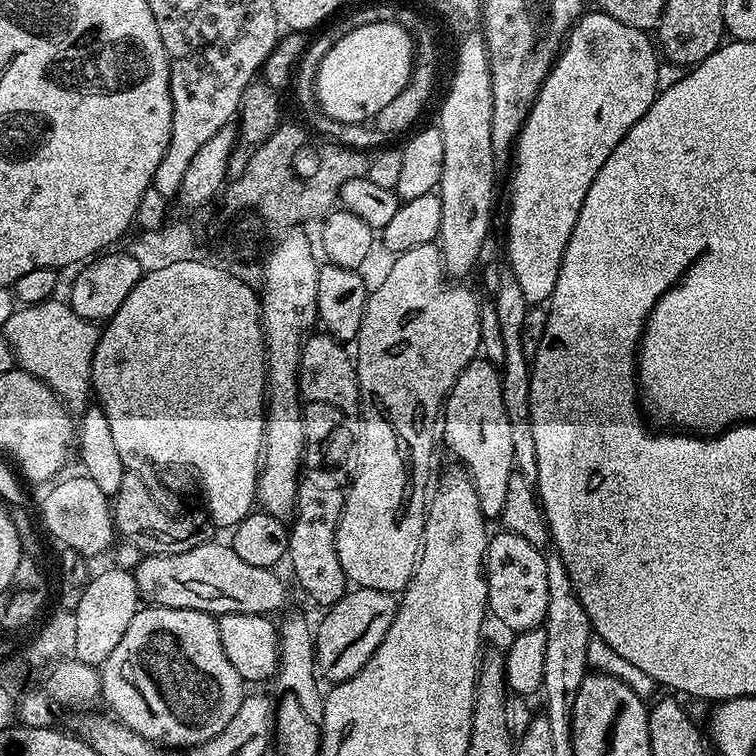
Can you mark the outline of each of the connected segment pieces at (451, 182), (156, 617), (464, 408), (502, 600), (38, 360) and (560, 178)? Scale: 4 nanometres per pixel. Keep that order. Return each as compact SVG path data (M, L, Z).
M479 31L468 32L456 52L456 73L440 104L438 127L442 134L442 178L438 195L442 202L442 226L438 247L449 277L460 278L476 264L488 231L492 228L492 190L496 186L497 163L490 142L492 75L488 48Z
M146 606L136 612L118 646L114 646L110 658L99 669L102 700L112 707L111 715L142 734L142 738L169 750L187 750L222 734L230 718L238 714L238 706L242 706L246 681L230 666L216 621L209 612L181 608Z
M483 358L469 360L462 371L456 373L452 391L448 393L442 405L442 440L457 456L478 494L480 508L488 518L498 518L502 505L506 502L506 482L514 471L514 445L510 439L510 418L506 418L506 406L502 406L502 386L500 385L501 369L488 363Z
M497 531L489 535L484 555L484 575L488 577L488 612L496 615L512 634L539 629L546 618L550 593L546 582L548 556L518 534Z
M53 298L44 300L40 304L17 307L16 312L10 314L10 318L3 324L2 335L10 342L16 355L17 365L31 376L36 376L45 384L49 384L52 391L64 401L73 413L83 413L84 409L89 407L90 397L93 395L92 359L100 337L100 328L93 321L74 314L71 304L63 299Z
M585 11L568 32L560 55L556 57L550 74L544 79L540 93L536 95L536 100L532 103L532 109L528 111L528 117L520 135L516 138L514 159L510 164L512 181L508 184L508 229L504 232L504 244L508 247L507 267L514 274L514 278L518 278L518 286L522 286L522 295L526 297L529 306L540 306L551 301L554 294L554 282L558 282L558 270L562 266L562 254L566 254L566 242L570 242L570 234L574 234L574 222L578 222L578 210L582 210L582 202L586 202L586 190L590 190L590 182L598 178L598 170L602 170L602 162L610 158L614 146L618 146L618 142L626 138L628 131L644 117L646 110L650 110L650 106L656 101L658 95L656 83L660 80L661 61L658 59L658 48L653 37L651 40L648 36L651 35L645 29L626 26L626 22L618 22L618 18L610 18L610 14L605 12Z

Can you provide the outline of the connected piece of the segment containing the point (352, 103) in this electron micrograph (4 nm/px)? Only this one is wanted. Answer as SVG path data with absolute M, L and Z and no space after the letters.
M393 21L371 22L358 26L339 39L322 59L315 78L315 96L319 111L324 116L344 124L361 124L375 121L376 115L394 102L412 77L414 45L411 34Z

